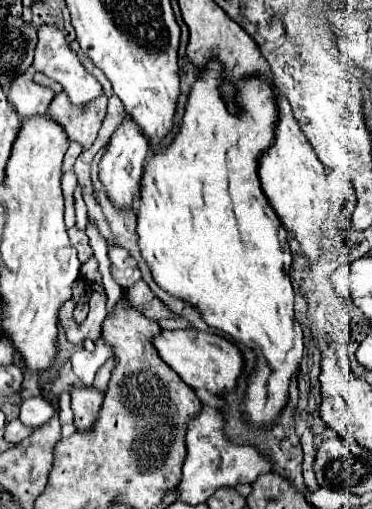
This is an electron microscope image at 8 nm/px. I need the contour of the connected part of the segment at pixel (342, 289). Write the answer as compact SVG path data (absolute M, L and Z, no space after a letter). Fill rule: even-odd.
M342 265L338 267L331 275L332 286L337 293L342 298L350 297L350 265Z

